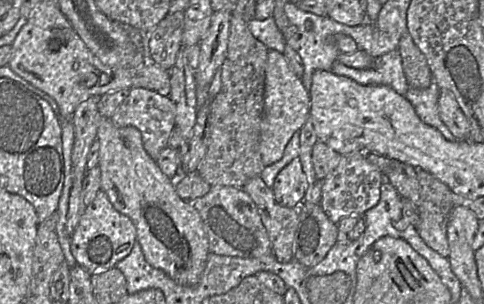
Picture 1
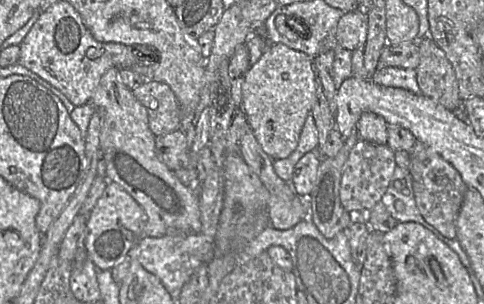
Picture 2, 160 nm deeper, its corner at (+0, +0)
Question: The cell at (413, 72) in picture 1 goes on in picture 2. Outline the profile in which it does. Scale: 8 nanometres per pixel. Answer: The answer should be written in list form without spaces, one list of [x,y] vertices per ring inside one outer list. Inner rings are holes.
[[[428,37],[417,39],[419,64],[415,68],[421,95],[449,110],[462,106],[455,71],[444,52]]]

